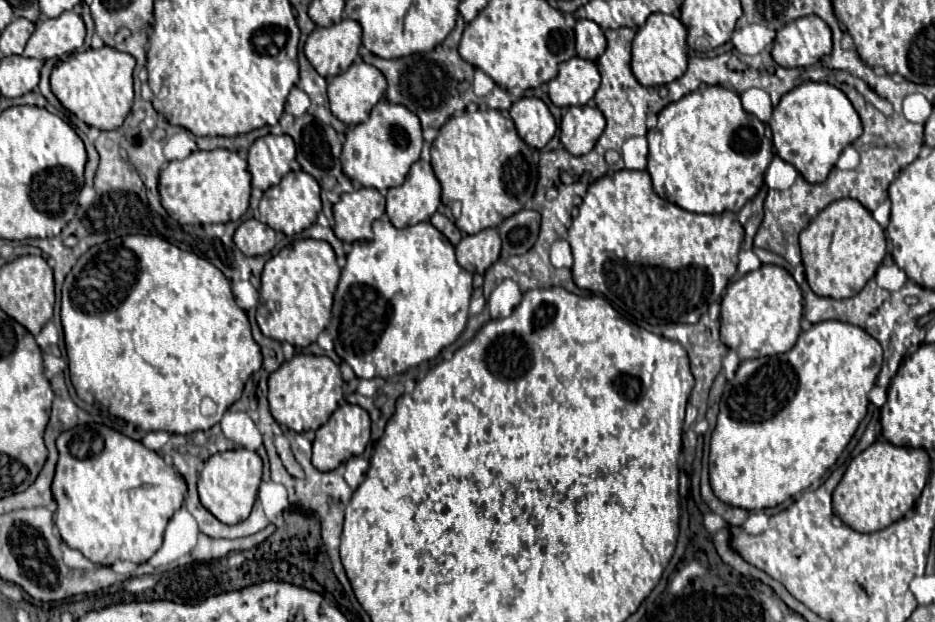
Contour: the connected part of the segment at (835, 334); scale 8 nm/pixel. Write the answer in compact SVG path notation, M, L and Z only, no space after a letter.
M820 321L814 323L812 329L802 331L796 345L782 353L782 355L774 355L774 357L758 357L758 359L748 359L742 361L734 379L726 383L722 401L720 401L720 413L718 413L718 425L712 431L712 441L710 441L710 485L714 495L732 505L732 507L742 507L748 511L760 511L766 507L776 507L782 501L786 501L788 497L806 491L814 481L818 481L828 467L832 467L836 463L836 459L842 455L844 447L848 445L848 441L852 439L852 435L856 433L860 421L866 417L868 411L868 393L876 383L876 377L880 373L882 367L882 347L880 343L868 335L862 327L856 327L852 323L842 323L842 321Z

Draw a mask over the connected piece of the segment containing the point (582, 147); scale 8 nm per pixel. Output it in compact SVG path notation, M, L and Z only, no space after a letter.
M570 107L560 123L560 141L572 155L588 153L602 135L606 119L598 107Z

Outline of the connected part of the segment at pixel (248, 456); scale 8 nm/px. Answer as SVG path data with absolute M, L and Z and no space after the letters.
M232 449L232 451L216 453L206 461L200 473L200 479L198 479L200 501L222 523L236 525L248 519L252 505L256 501L260 479L262 479L262 459L258 457L256 451Z

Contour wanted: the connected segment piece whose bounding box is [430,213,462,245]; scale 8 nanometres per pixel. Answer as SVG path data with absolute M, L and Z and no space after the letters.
M434 213L434 215L430 217L430 223L432 223L438 231L442 231L442 233L448 237L448 241L450 241L452 245L456 245L458 239L462 239L462 233L458 231L458 227L456 227L446 215L442 215L442 213Z

